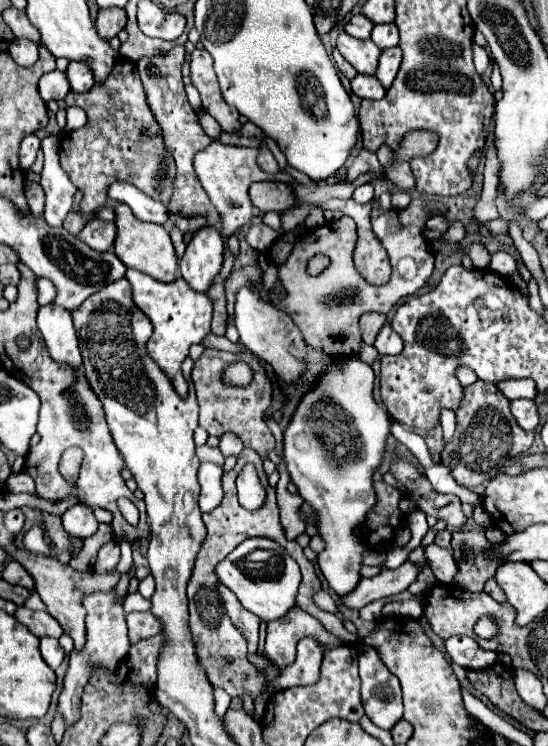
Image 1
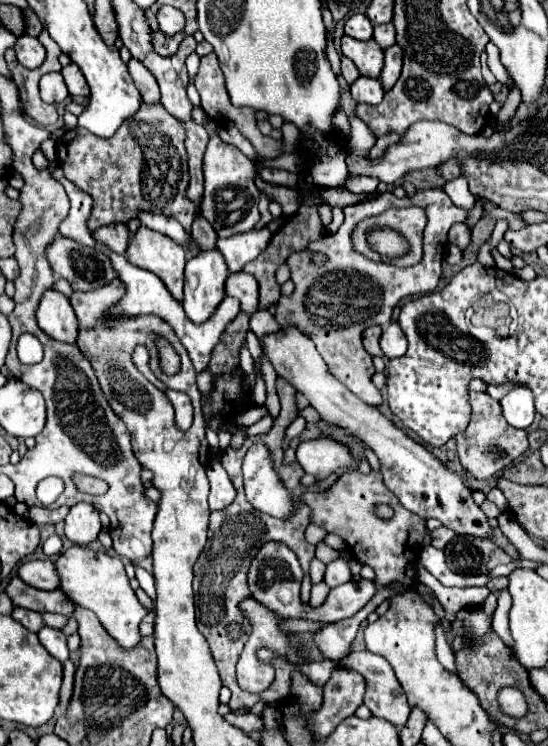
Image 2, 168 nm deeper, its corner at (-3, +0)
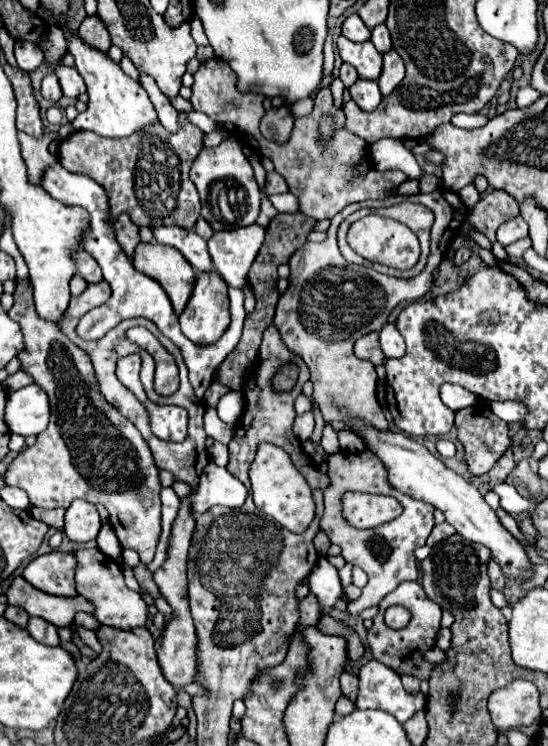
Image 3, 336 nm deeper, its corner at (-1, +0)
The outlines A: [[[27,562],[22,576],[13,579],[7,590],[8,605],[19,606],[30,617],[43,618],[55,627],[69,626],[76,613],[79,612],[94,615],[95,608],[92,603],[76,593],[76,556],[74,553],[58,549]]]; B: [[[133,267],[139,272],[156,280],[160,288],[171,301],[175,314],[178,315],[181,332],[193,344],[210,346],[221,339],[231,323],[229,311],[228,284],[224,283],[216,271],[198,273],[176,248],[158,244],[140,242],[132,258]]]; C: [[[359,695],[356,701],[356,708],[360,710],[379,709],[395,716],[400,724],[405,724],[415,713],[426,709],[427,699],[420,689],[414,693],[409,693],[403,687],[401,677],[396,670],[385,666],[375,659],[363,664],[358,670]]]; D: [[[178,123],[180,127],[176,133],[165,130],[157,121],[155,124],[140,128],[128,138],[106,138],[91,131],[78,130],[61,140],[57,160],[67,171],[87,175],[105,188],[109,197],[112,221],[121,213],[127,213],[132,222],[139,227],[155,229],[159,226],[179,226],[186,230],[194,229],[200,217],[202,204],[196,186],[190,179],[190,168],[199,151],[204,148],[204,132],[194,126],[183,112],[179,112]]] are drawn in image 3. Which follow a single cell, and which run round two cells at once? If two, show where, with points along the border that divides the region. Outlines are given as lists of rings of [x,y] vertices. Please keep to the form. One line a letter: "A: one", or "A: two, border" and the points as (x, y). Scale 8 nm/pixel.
A: two, border (22, 574), (22, 577), (28, 583), (52, 595), (69, 597), (78, 595)
B: two, border (197, 272), (190, 297), (184, 305), (182, 312), (178, 315)
C: one
D: one

